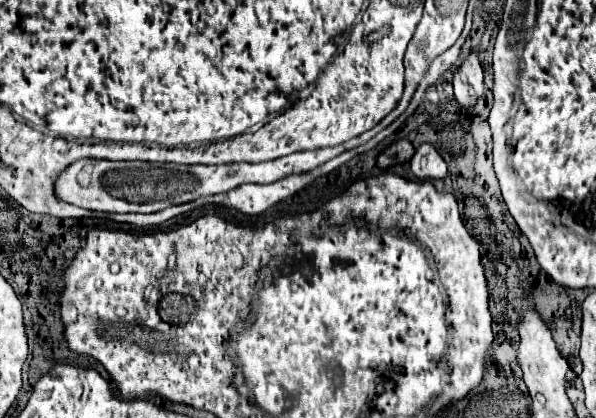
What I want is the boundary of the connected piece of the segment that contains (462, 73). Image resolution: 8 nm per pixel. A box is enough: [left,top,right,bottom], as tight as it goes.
[454,51,482,107]

